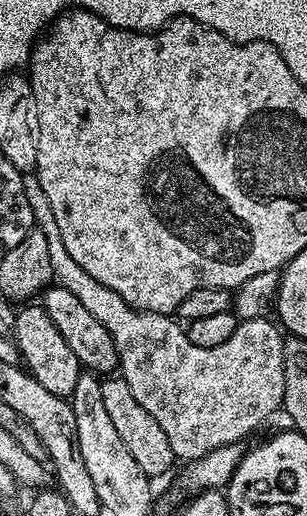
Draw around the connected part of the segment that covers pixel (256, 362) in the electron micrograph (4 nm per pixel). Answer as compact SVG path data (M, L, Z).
M34 172L23 174L25 196L29 200L29 208L35 217L35 226L45 232L45 241L49 243L49 260L53 264L53 279L58 285L69 288L77 300L91 313L113 340L119 357L118 373L129 384L129 392L161 424L161 432L169 440L169 448L173 448L176 459L184 463L197 460L213 448L221 448L233 442L242 443L266 418L280 413L285 396L285 364L283 363L283 339L280 327L267 318L254 318L248 322L240 321L239 327L225 340L225 344L217 344L217 348L197 348L189 340L186 329L174 317L165 314L154 314L148 310L133 308L113 288L105 288L65 248L65 240L61 240L61 228L57 228L57 220L53 220L53 208L49 208L49 200L45 197L45 188L41 188L39 175Z

